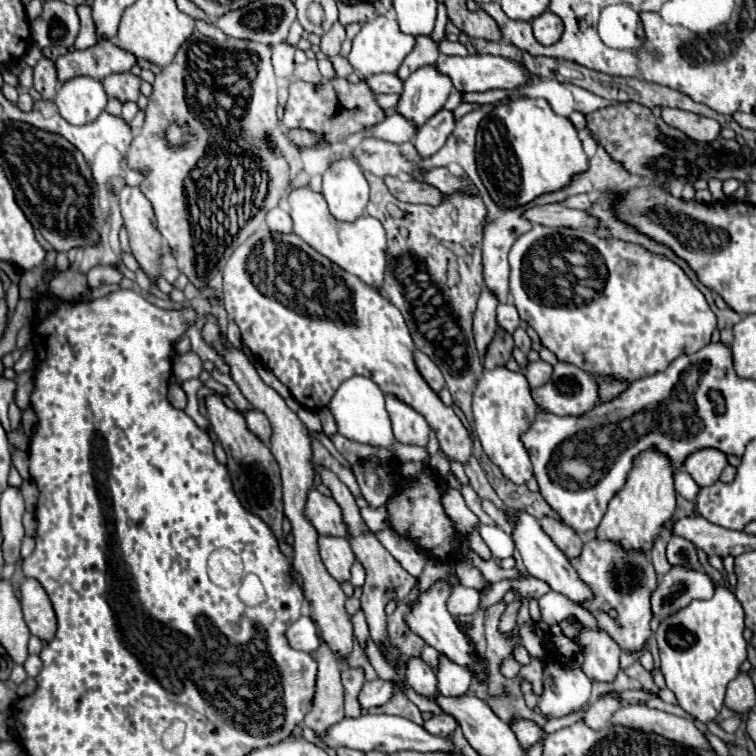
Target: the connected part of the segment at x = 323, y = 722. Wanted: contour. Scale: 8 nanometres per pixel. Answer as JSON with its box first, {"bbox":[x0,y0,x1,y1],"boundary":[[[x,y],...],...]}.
{"bbox":[305,644,345,734],"boundary":[[[327,644],[319,646],[319,652],[313,652],[319,664],[319,688],[315,694],[315,708],[307,714],[305,726],[313,732],[325,734],[333,724],[345,718],[343,710],[343,684],[341,684],[341,668],[337,660],[331,656]]]}

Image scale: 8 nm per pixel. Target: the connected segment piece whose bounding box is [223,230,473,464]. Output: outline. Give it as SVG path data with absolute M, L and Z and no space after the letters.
M259 230L259 232L255 232L253 236L249 236L249 238L231 254L231 258L229 258L227 264L225 264L225 270L223 270L223 302L225 302L225 308L227 308L229 318L233 318L233 320L237 322L239 330L241 330L243 344L291 390L293 398L295 398L303 408L309 408L309 410L313 410L313 412L317 412L317 410L321 410L321 408L327 408L329 402L331 402L331 398L333 398L333 394L337 392L337 388L339 388L347 378L351 378L353 374L367 376L367 378L371 378L371 380L381 388L383 394L389 394L389 396L399 398L401 402L409 404L413 410L417 410L417 412L427 420L427 424L433 428L433 432L435 432L435 436L437 436L437 440L439 440L441 452L449 458L449 462L457 460L457 462L461 462L461 464L467 464L469 458L473 456L473 438L471 438L471 432L463 426L463 422L461 422L459 416L453 412L453 408L451 408L451 406L445 406L445 404L441 402L441 398L437 396L437 392L433 392L433 390L429 388L429 384L423 380L423 376L421 376L419 370L417 370L415 356L413 356L415 344L413 344L413 338L411 338L411 334L409 334L409 328L407 328L407 324L405 324L405 320L403 320L403 314L401 314L377 288L365 284L365 282L359 280L355 274L345 272L343 268L339 268L337 264L333 264L331 260L327 260L323 254L319 254L317 250L313 250L313 248L311 248L307 242L303 242L299 236L295 236L295 234L277 234L277 232L269 232L269 230Z

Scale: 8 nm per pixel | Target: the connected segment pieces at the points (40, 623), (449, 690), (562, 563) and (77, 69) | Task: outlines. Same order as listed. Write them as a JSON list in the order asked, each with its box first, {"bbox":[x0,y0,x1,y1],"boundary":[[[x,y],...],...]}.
[{"bbox":[19,578,57,642],"boundary":[[[25,578],[19,592],[21,592],[23,616],[31,634],[49,642],[57,632],[57,622],[47,592],[35,578]]]},{"bbox":[437,656,471,696],"boundary":[[[445,656],[439,660],[439,670],[437,670],[437,688],[443,696],[463,696],[469,692],[471,684],[471,672],[463,666],[451,664]]]},{"bbox":[513,512,593,606],"boundary":[[[519,512],[517,520],[515,520],[513,540],[515,540],[515,548],[519,550],[519,554],[523,558],[523,564],[525,564],[525,568],[527,568],[527,572],[531,576],[547,582],[551,590],[567,596],[577,606],[581,606],[581,604],[585,604],[587,600],[593,598],[591,588],[587,584],[583,584],[583,580],[575,572],[575,568],[571,566],[571,562],[567,560],[567,556],[563,556],[563,552],[559,548],[555,548],[555,544],[551,542],[551,538],[541,530],[539,522],[533,516],[527,516],[525,512]]]},{"bbox":[55,40,135,82],"boundary":[[[101,40],[87,50],[67,52],[55,60],[57,80],[67,82],[75,76],[91,76],[103,80],[111,74],[129,72],[135,66],[135,56],[123,52],[115,42]]]}]

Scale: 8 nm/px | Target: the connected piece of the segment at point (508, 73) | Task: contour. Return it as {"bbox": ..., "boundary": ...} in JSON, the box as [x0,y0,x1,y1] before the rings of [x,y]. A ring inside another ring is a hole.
{"bbox":[435,56,527,92],"boundary":[[[447,56],[435,68],[449,76],[459,92],[487,92],[487,90],[513,90],[527,84],[527,76],[519,64],[499,56]]]}

